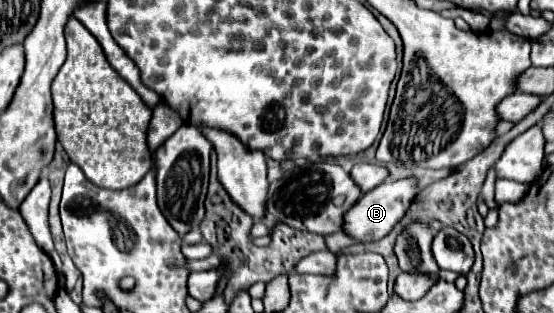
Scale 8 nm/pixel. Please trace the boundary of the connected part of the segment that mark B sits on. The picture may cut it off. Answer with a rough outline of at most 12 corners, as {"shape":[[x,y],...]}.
{"shape":[[386,180],[346,214],[344,232],[380,240],[406,216],[418,180]]}

